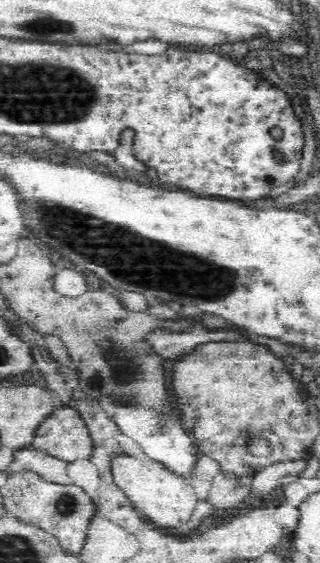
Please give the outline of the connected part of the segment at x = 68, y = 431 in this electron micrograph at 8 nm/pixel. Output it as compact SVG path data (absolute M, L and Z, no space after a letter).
M61 406L38 425L30 448L72 462L90 459L94 443L79 412L69 406Z

